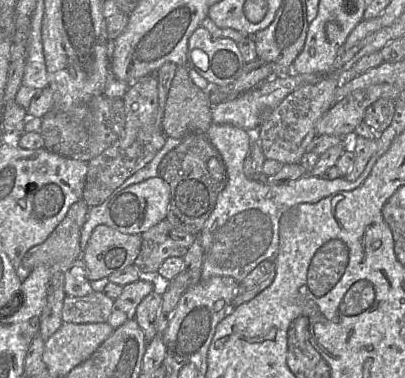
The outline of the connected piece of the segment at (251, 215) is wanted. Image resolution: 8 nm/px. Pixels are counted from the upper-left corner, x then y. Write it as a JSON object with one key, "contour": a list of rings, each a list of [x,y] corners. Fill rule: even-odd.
{"contour":[[[213,122],[206,133],[222,157],[227,182],[198,235],[203,248],[201,280],[229,276],[240,283],[259,263],[275,257],[279,248],[279,221],[284,212],[298,204],[317,203],[335,193],[354,190],[360,184],[359,177],[355,181],[343,177],[325,180],[310,174],[276,186],[249,179],[244,174],[244,160],[250,155],[252,136],[242,128]]]}

